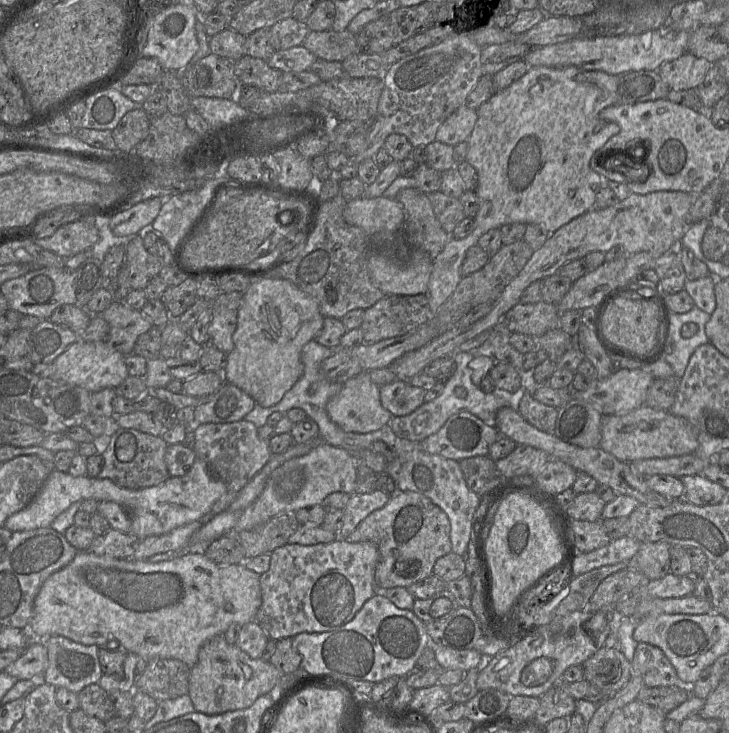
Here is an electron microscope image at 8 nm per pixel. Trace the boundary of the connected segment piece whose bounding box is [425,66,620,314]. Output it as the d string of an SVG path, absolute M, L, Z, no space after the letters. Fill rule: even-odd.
M575 66L530 67L525 75L513 82L507 88L495 91L494 94L476 110L478 117L473 131L467 140L469 147L466 161L476 169L478 175L478 184L475 189L475 193L479 201L479 210L474 217L474 230L472 233L463 239L451 237L444 249L433 259L433 270L425 295L428 298L429 306L434 314L453 294L459 284L462 278L460 273L461 266L468 249L474 245L478 245L480 237L489 230L499 229L505 224L521 223L525 225L537 224L546 229L549 233L553 233L561 226L595 207L596 194L604 186L605 181L602 176L591 169L590 160L597 150L599 150L612 136L618 134L620 131L620 127L617 123L607 122L599 117L599 114L603 109L618 103L618 86L619 76L610 75L603 71L586 71Z

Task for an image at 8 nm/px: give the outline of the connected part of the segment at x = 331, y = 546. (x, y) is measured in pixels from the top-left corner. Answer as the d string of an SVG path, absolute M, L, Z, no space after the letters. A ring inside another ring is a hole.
M337 538L329 543L315 545L288 544L270 553L269 569L260 575L262 603L255 622L269 639L293 638L299 633L318 633L335 630L353 619L363 604L375 595L375 571L379 550L369 541L352 543Z

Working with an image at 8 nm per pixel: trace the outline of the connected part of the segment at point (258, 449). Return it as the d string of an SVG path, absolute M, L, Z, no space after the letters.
M244 419L232 423L205 423L194 425L193 450L197 459L205 462L209 475L226 484L228 490L238 493L270 460L269 440L258 436L258 428Z

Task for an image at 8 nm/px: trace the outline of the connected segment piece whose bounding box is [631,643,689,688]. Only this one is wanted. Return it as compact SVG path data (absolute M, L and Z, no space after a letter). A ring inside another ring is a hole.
M638 643L631 668L634 675L642 677L645 687L689 687L679 679L664 652L651 644Z

